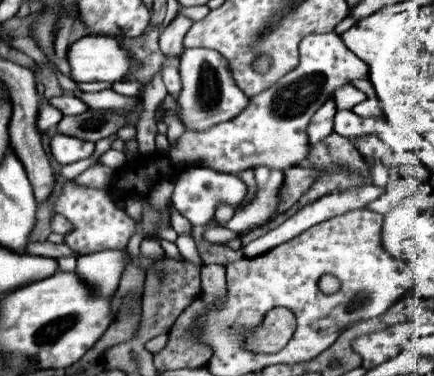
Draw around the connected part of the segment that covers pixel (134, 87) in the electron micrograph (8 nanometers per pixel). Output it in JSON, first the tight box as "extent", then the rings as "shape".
{"extent":[112,80,144,96],"shape":[[[120,80],[120,82],[116,82],[116,84],[112,86],[112,90],[122,92],[122,94],[126,94],[126,96],[136,96],[142,88],[144,88],[144,84],[138,82],[138,80]]]}

